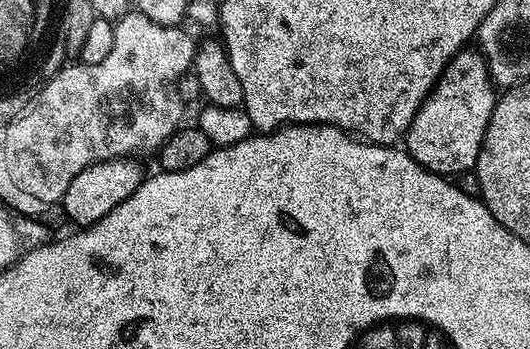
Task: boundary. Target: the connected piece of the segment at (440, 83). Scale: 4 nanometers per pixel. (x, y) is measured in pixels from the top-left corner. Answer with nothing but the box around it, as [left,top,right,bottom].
[406,48,498,176]

